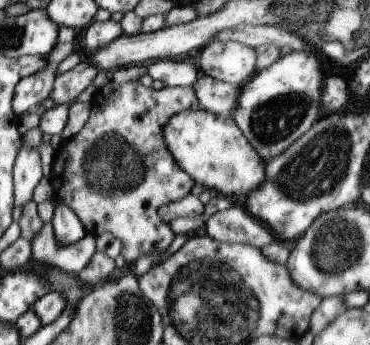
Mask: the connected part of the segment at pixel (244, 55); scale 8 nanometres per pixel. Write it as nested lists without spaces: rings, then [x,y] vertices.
[[[210,41],[201,49],[199,66],[202,74],[238,88],[258,71],[255,49],[237,41]]]

